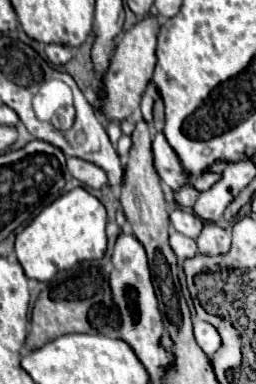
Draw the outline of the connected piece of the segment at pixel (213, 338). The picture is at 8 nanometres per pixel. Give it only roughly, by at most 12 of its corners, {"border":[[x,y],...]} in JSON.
{"border":[[193,319],[197,345],[207,355],[219,349],[221,337],[213,325]]}

